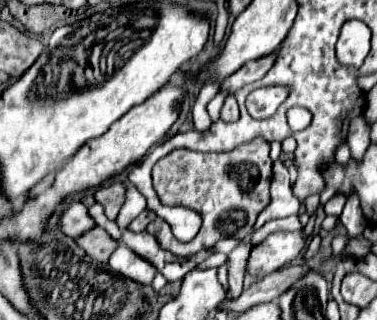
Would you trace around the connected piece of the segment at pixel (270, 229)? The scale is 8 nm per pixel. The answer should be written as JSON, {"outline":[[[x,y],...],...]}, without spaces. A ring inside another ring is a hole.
{"outline":[[[298,217],[274,219],[274,221],[268,221],[264,227],[260,227],[260,229],[256,231],[254,237],[252,237],[252,241],[254,241],[254,243],[260,243],[266,235],[270,235],[270,233],[274,233],[274,231],[302,231],[302,225],[300,225]]]}

